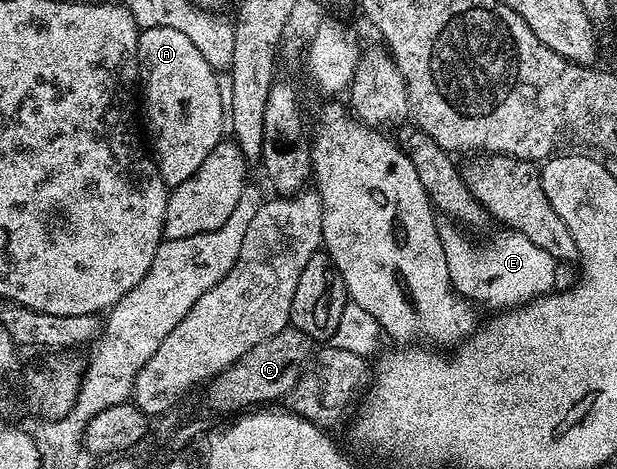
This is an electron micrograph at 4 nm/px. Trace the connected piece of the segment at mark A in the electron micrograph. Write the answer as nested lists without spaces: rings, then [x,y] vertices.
[[[174,27],[140,29],[138,59],[142,93],[148,96],[154,160],[164,184],[175,187],[195,177],[198,167],[222,140],[220,132],[226,129],[226,107],[220,98],[222,85],[216,82],[217,70],[202,59],[202,51]]]

